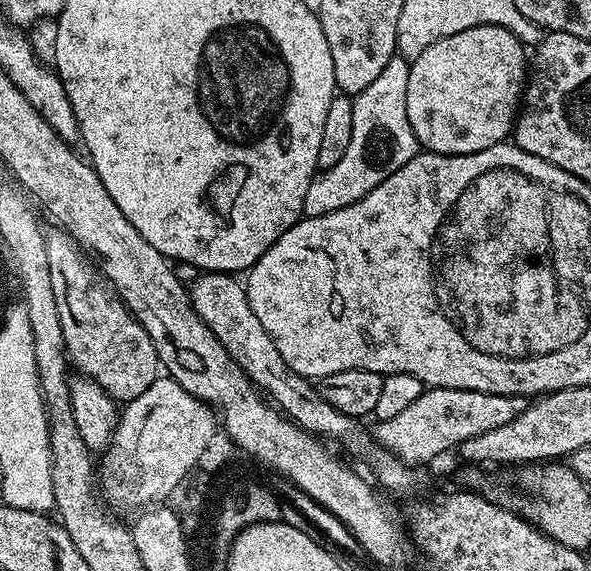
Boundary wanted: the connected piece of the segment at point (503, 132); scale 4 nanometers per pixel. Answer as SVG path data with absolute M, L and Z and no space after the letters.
M477 26L464 32L456 32L456 36L448 36L444 40L436 40L436 44L428 44L420 56L410 62L408 72L408 124L412 124L412 132L416 136L419 147L431 154L471 154L484 148L492 148L497 142L507 141L511 137L515 121L520 113L520 103L524 97L524 87L528 81L528 50L527 47L510 30L503 26Z

